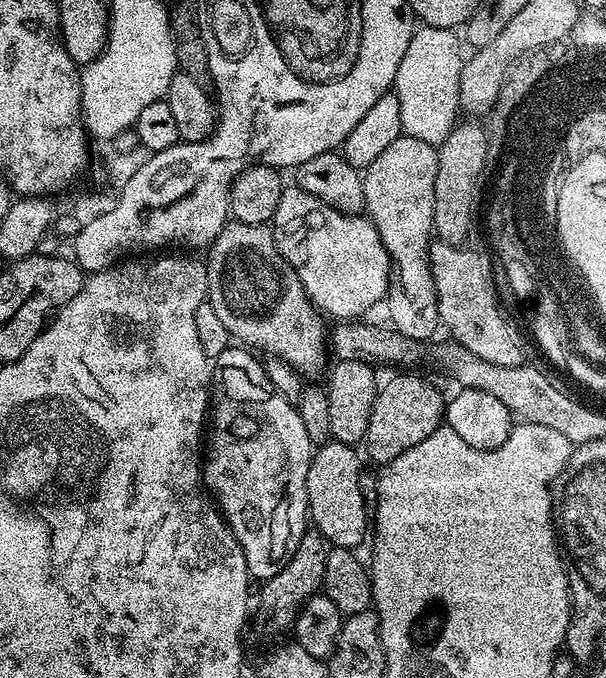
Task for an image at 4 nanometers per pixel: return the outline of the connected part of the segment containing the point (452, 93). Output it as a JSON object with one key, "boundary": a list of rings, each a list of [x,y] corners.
{"boundary":[[[417,27],[393,84],[401,107],[403,133],[435,148],[449,136],[458,120],[456,114],[460,112],[460,76],[464,53],[456,35],[449,28]]]}

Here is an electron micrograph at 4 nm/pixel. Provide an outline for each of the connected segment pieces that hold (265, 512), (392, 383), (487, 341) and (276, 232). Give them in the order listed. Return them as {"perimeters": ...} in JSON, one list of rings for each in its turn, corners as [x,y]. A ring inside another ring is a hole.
{"perimeters":[[[[229,346],[214,357],[214,399],[210,404],[212,445],[206,448],[202,479],[220,515],[232,527],[234,538],[238,538],[242,554],[246,554],[249,577],[263,582],[274,578],[278,570],[288,565],[294,550],[298,550],[298,542],[302,542],[302,534],[309,527],[306,474],[310,470],[314,445],[310,434],[306,434],[306,426],[302,426],[295,403],[288,401],[271,384],[265,365],[255,358],[251,351],[240,346]]],[[[392,376],[376,390],[374,410],[362,441],[363,451],[377,466],[389,464],[398,454],[406,454],[410,446],[418,446],[422,438],[430,438],[446,420],[446,396],[420,376]]],[[[434,243],[428,245],[428,265],[434,278],[434,290],[438,294],[438,314],[440,324],[449,332],[455,343],[466,346],[470,354],[478,354],[485,362],[494,362],[494,366],[522,366],[526,362],[524,356],[524,336],[514,321],[508,320],[504,308],[500,305],[497,289],[490,289],[485,274],[485,263],[481,263],[474,255],[456,252],[456,249],[437,247]]],[[[288,186],[270,222],[270,231],[280,259],[296,273],[304,293],[325,317],[356,322],[387,297],[388,281],[394,276],[392,259],[367,215],[342,213],[314,194]]]]}

